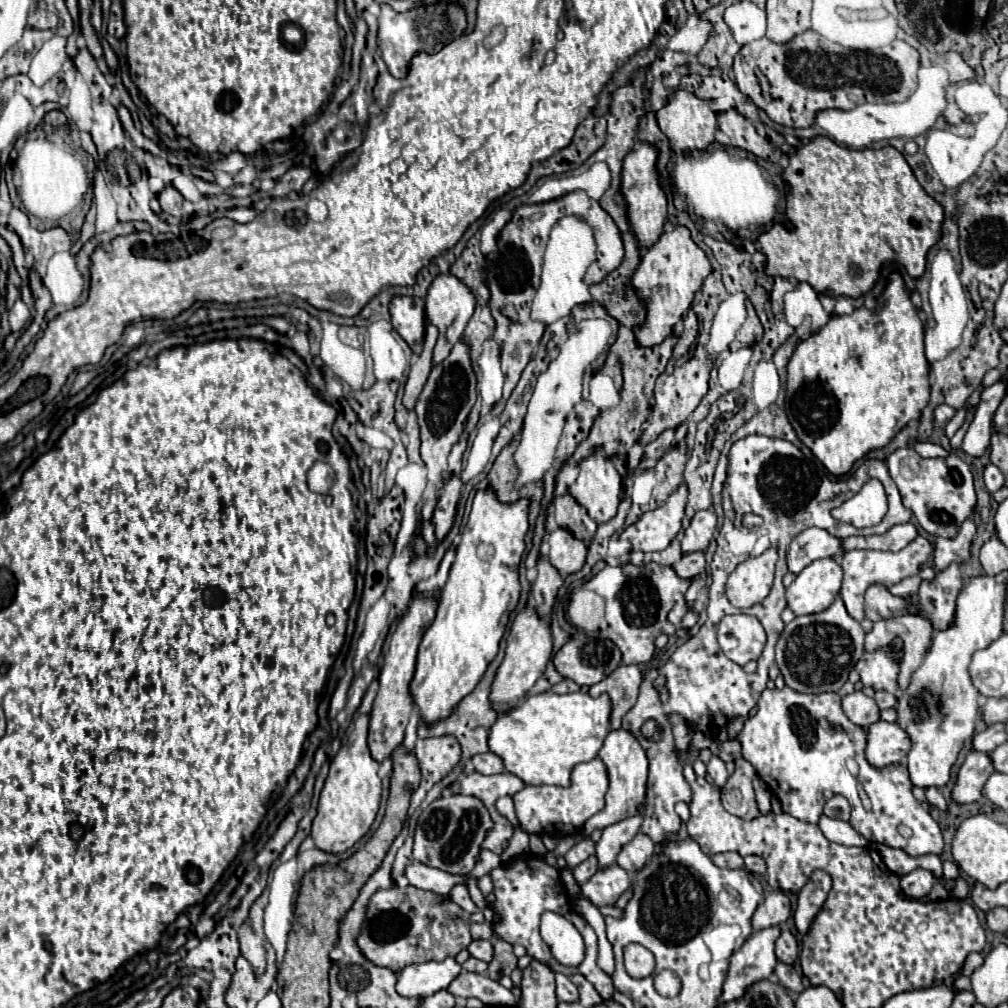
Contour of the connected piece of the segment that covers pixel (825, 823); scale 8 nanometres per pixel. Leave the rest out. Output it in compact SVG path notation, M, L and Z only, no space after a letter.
M820 816L820 820L818 820L818 826L822 832L824 832L824 836L828 838L828 840L832 840L832 842L838 844L844 844L844 846L856 846L856 847L869 847L870 842L864 838L864 836L860 836L848 821L843 821L834 818L828 818L828 816Z

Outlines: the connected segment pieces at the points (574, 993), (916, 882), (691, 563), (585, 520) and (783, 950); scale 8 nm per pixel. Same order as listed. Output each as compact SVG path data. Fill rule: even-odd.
M556 974L556 996L562 1002L576 1002L578 1000L578 988L570 982L568 976Z
M916 868L914 872L900 878L900 888L908 898L924 898L936 882L938 878L932 872L924 868Z
M690 552L690 554L684 554L682 560L672 568L682 578L694 578L698 572L704 572L704 566L706 566L704 552Z
M570 494L556 496L554 510L558 526L568 528L576 538L582 538L584 542L592 540L598 524L588 516L586 508L582 508L582 504L578 504Z
M782 930L776 940L776 958L786 964L794 964L798 956L798 940L790 930Z

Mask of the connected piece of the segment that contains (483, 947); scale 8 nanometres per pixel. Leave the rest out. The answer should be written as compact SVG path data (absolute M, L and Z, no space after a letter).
M472 940L472 944L468 946L468 952L478 958L478 960L484 960L484 962L490 962L492 960L492 942L490 940Z

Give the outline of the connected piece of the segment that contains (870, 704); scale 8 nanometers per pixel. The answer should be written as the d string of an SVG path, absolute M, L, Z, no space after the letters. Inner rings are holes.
M858 690L842 698L842 710L854 724L862 728L868 728L870 724L878 722L878 712L880 712L876 702Z

